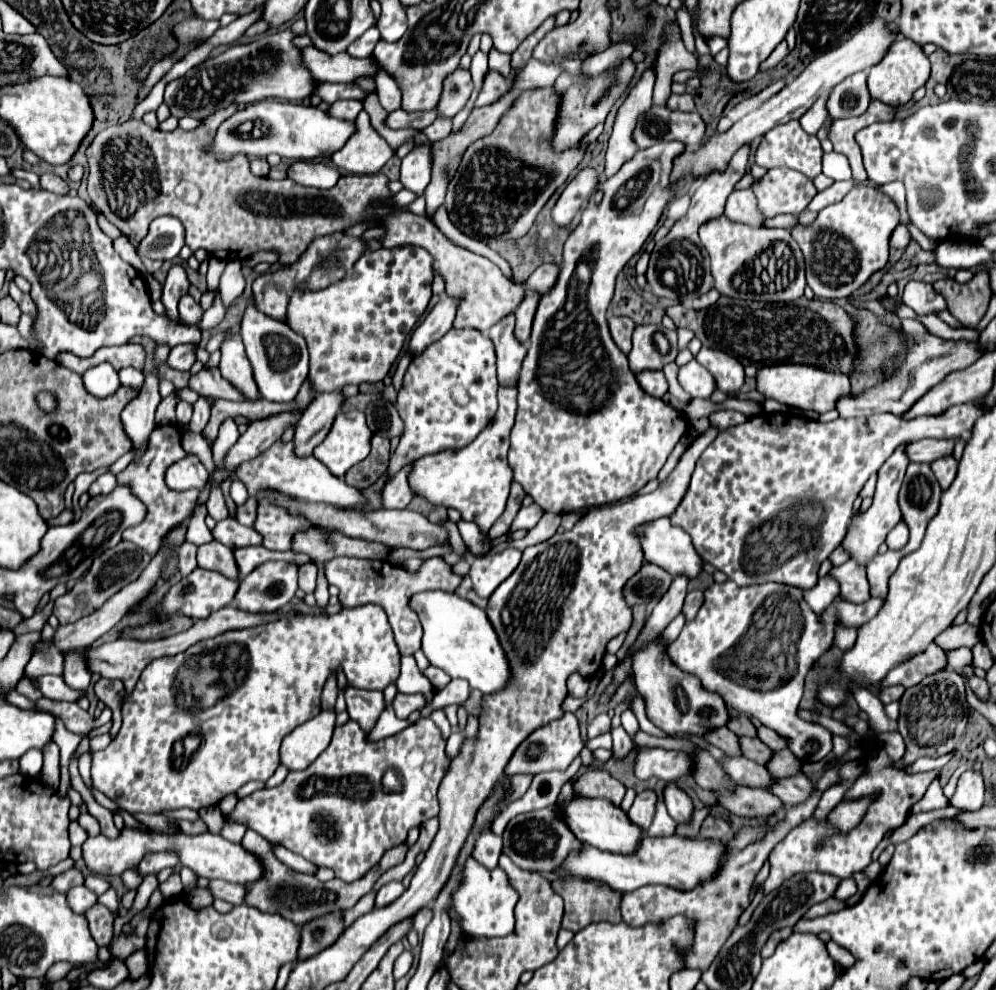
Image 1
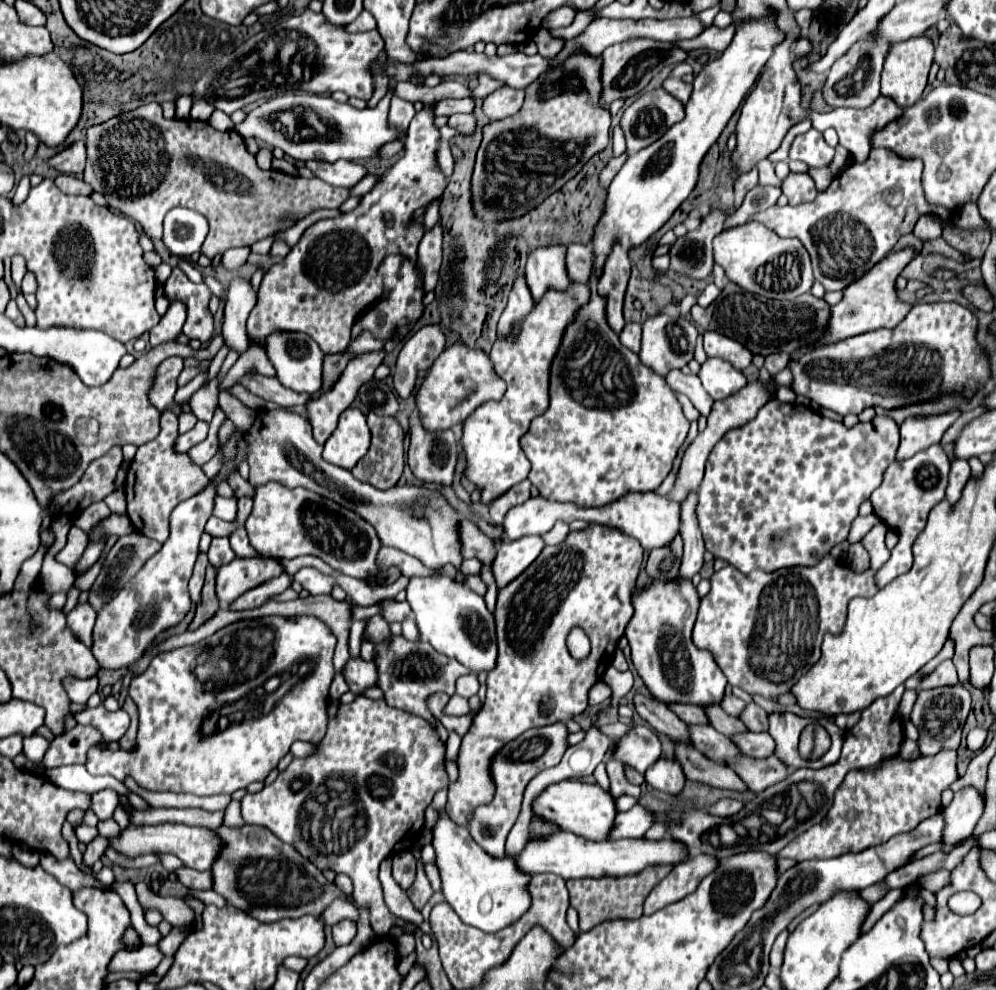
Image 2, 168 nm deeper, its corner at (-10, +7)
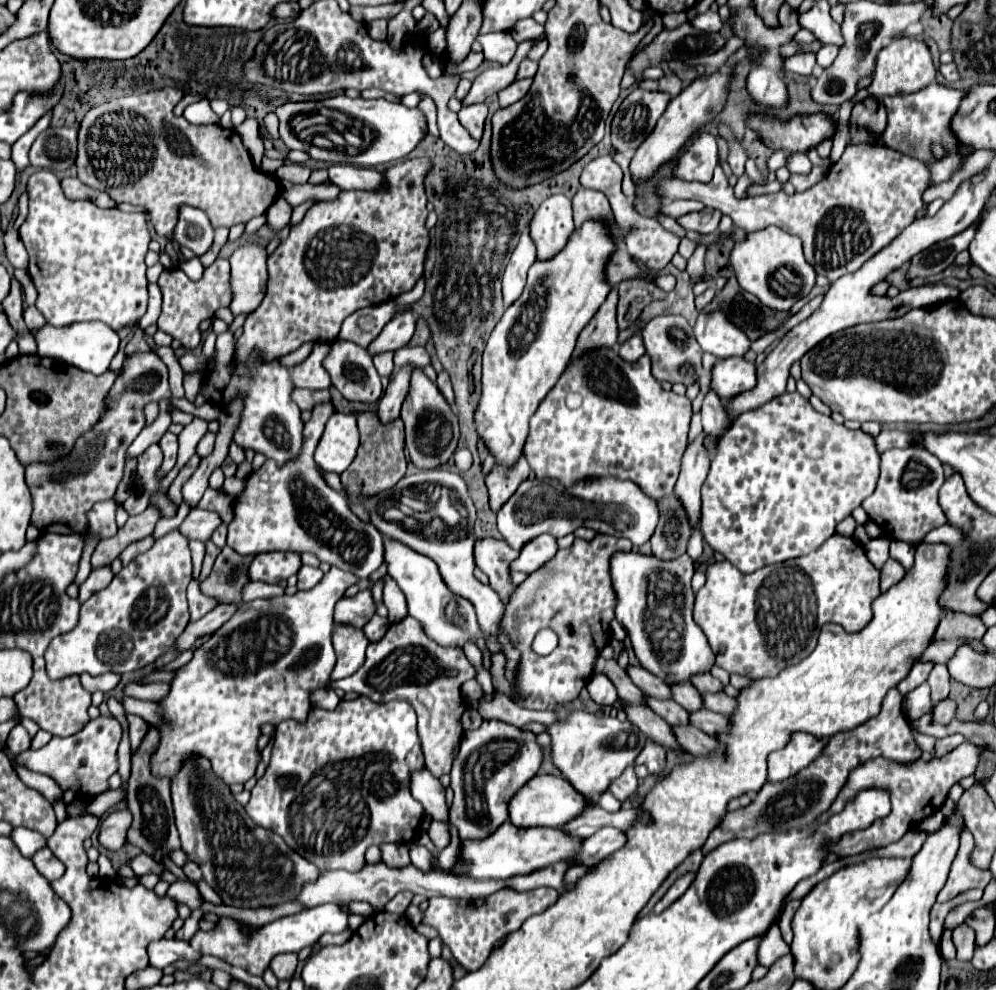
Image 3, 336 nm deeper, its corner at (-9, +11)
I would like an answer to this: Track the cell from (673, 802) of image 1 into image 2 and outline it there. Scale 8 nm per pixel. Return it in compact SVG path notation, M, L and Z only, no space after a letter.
M661 759L645 773L645 781L657 791L665 791L669 795L681 795L685 787L685 773L679 763Z

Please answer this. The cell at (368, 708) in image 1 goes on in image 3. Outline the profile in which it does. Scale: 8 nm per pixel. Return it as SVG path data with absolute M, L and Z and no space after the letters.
M336 625L334 627L334 635L332 635L332 643L334 643L334 651L336 651L336 667L330 675L330 681L338 681L344 679L348 675L352 675L366 657L366 647L368 647L368 639L364 635L362 629L350 627L350 625Z

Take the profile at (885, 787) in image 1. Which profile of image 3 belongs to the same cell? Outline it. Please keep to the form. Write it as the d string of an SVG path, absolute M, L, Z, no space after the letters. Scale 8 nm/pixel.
M966 741L960 747L956 747L952 753L948 753L940 759L932 759L930 763L918 761L916 765L892 765L892 761L868 761L868 765L860 765L860 769L856 769L856 773L852 773L852 777L848 777L848 785L844 785L844 789L840 791L840 797L834 801L832 809L828 813L824 813L822 819L818 819L818 821L826 821L832 813L838 813L840 809L844 809L844 803L848 799L852 799L860 789L870 789L870 787L886 787L892 791L892 813L888 817L876 821L872 827L868 827L864 831L844 835L838 843L830 845L830 851L836 855L848 857L848 855L864 853L866 849L878 849L878 847L886 847L886 845L898 841L912 825L920 823L922 819L926 819L928 815L938 811L948 795L948 789L954 783L958 783L962 777L972 775L978 767L978 761L980 761L980 749Z

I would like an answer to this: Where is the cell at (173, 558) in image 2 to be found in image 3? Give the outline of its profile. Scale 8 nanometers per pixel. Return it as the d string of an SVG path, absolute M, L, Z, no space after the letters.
M170 531L146 553L132 559L112 583L80 605L78 625L54 637L46 649L46 673L52 681L88 673L130 673L154 663L188 625L186 587L192 581L188 539Z

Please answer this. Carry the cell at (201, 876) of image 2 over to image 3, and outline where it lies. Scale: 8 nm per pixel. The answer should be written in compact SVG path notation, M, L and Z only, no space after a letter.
M144 853L132 857L132 859L128 861L128 867L134 871L136 877L142 877L142 875L146 875L146 873L158 873L158 875L160 875L160 865L156 865L156 861L152 861L152 857L148 857L148 855L144 855Z

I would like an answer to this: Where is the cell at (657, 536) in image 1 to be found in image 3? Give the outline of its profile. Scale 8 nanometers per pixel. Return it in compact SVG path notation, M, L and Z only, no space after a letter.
M618 477L582 479L572 487L562 487L556 479L526 479L498 511L498 531L516 551L542 533L564 537L574 533L578 527L590 527L604 535L626 537L632 541L632 545L642 545L650 541L656 521L656 501L644 497L640 487L632 485L632 481L620 481Z

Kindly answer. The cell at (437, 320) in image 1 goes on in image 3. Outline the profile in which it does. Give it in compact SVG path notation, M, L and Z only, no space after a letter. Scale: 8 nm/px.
M406 365L402 369L396 371L394 379L388 383L380 403L378 403L378 409L374 411L374 415L378 417L380 423L390 423L390 421L396 421L398 415L400 415L400 405L408 393L408 375L410 375L410 369L412 365Z

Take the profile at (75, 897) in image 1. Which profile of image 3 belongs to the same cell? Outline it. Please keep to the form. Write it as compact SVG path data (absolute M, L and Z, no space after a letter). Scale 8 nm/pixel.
M48 847L40 849L34 857L32 857L34 867L38 869L38 873L42 877L46 877L48 881L54 881L56 877L60 877L64 873L64 865L60 865L60 861L56 861L56 857L52 857L52 851Z

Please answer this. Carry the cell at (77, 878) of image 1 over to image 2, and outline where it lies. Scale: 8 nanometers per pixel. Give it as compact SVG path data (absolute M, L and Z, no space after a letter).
M95 837L95 839L87 845L87 849L85 849L85 853L83 853L83 863L85 863L85 867L91 869L93 863L101 859L101 855L103 855L105 849L107 849L107 839L105 839L105 837Z

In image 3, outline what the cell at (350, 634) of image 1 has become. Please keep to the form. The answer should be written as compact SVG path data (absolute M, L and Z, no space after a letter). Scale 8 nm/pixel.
M330 567L322 581L310 591L242 603L230 621L196 649L194 659L176 671L172 689L162 701L160 745L152 755L152 773L156 777L174 777L174 773L180 771L182 761L192 753L198 753L212 761L214 773L220 775L224 783L246 783L256 773L260 761L260 751L256 749L260 725L278 725L286 719L304 721L310 711L310 691L328 685L337 659L332 644L334 607L347 588L357 583L358 579L352 573Z

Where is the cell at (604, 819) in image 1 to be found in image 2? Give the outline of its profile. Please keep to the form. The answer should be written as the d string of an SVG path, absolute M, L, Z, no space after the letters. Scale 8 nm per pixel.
M567 779L561 783L549 785L537 797L537 801L533 801L533 809L537 815L561 825L563 831L571 831L589 841L609 839L609 833L611 833L611 829L615 825L615 817L617 817L617 805L615 805L615 799L611 793L607 793L599 785L591 785L591 783L583 783L583 781L575 781L575 779Z

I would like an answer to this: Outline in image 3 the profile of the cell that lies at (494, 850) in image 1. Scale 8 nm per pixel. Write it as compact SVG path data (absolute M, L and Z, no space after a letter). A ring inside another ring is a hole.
M482 721L474 731L466 731L460 751L452 763L450 779L454 791L454 803L448 813L448 821L432 821L430 839L438 851L448 845L448 829L456 827L460 839L478 839L494 833L508 819L508 801L516 791L538 773L542 763L542 747L532 733L524 733L518 727L502 721ZM484 795L484 803L482 803Z

